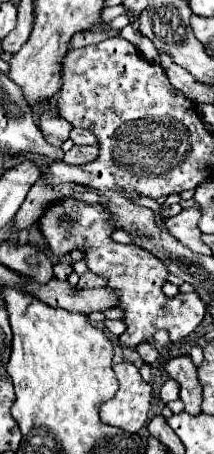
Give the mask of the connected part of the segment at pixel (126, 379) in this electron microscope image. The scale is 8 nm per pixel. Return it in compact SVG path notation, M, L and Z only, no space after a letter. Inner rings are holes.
M132 362L114 364L120 388L116 396L102 404L100 420L104 424L122 428L126 432L138 432L148 422L150 410L150 384L146 384Z

